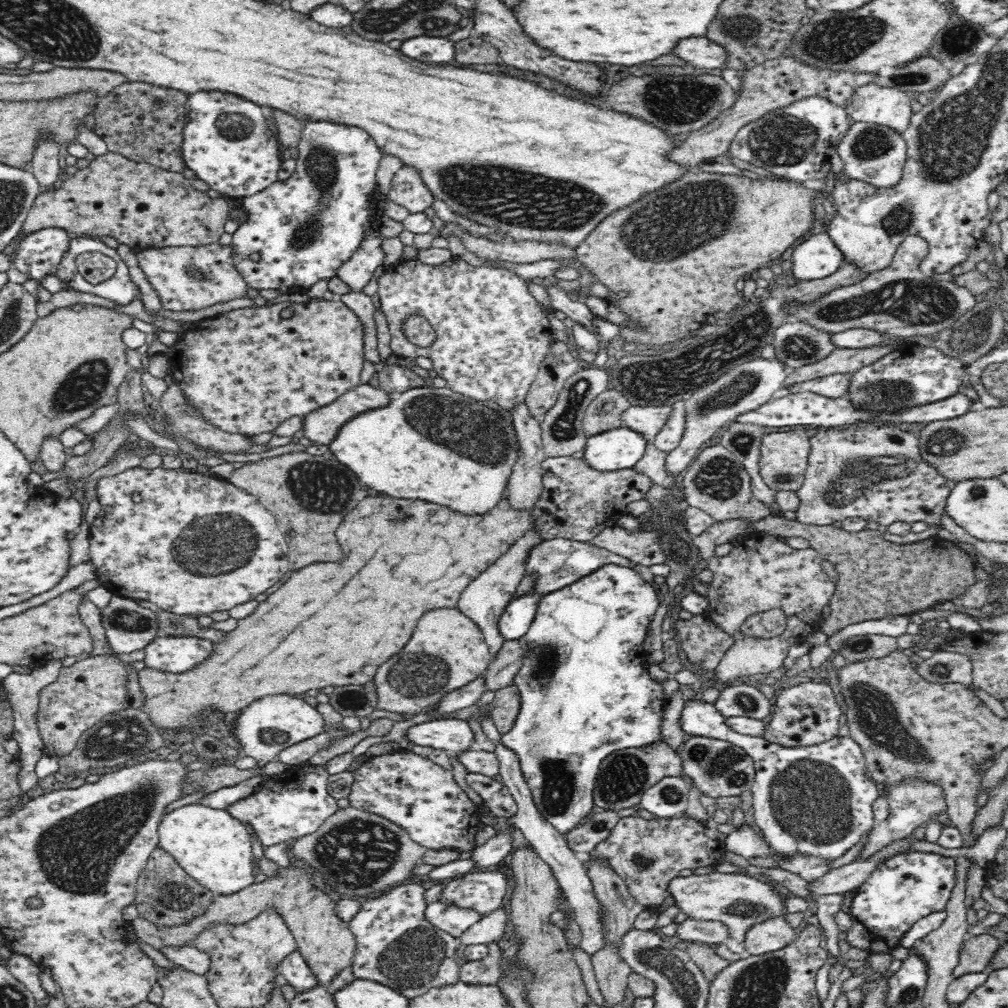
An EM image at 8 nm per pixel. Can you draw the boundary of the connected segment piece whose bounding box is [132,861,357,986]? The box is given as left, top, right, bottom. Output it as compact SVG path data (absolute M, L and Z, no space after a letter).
M296 861L291 862L288 866L280 867L275 873L268 875L262 882L257 882L247 886L244 890L240 890L232 896L215 896L214 902L208 906L206 914L199 915L198 918L194 918L194 922L184 924L184 926L174 926L172 928L157 928L151 922L148 922L145 918L138 916L132 922L133 928L135 928L138 940L143 940L160 950L165 946L182 946L194 936L197 935L204 927L207 927L212 923L247 923L249 920L256 918L258 914L266 912L266 910L273 910L276 914L282 917L285 925L290 929L295 941L297 942L297 951L305 959L305 962L310 966L310 969L314 971L320 985L326 986L336 974L342 969L349 967L352 964L356 950L356 941L353 932L350 930L347 922L344 922L336 914L336 904L338 898L336 896L330 896L330 894L323 892L318 886L314 885L315 871L311 866L304 864L297 865Z

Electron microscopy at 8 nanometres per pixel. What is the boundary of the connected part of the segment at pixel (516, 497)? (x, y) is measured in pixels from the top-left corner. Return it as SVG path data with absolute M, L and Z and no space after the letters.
M525 401L516 403L513 407L507 409L510 413L514 434L516 436L517 457L512 465L510 478L508 478L508 498L514 507L522 507L529 510L534 506L534 502L538 498L542 485L542 469L541 464L545 459L541 441L541 426L538 419L529 411L530 407Z

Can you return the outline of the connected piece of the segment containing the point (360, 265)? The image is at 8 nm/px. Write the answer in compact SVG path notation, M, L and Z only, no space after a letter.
M375 222L375 226L367 232L367 240L354 252L352 259L338 270L337 277L349 286L349 292L362 292L372 280L376 268L382 266L382 236L377 225Z

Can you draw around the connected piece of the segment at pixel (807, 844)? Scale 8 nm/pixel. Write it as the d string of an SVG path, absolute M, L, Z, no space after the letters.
M690 701L684 707L681 718L686 736L706 737L730 743L742 748L754 761L755 779L749 790L752 794L754 819L762 829L767 847L779 856L811 856L824 862L832 862L860 842L876 825L872 804L880 796L876 783L866 775L867 766L862 749L848 736L834 737L814 746L789 748L774 744L765 738L738 733L727 724L727 719L708 702Z

